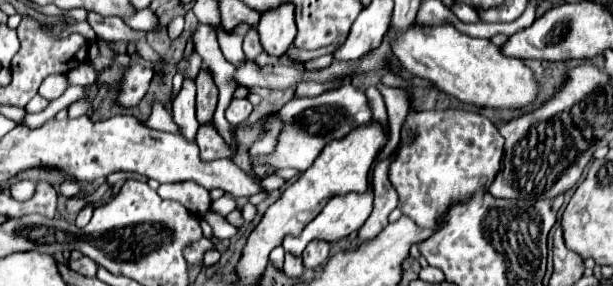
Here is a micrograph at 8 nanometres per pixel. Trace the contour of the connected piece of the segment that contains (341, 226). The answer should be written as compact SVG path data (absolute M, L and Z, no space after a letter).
M367 186L365 192L349 192L345 196L335 196L327 202L327 206L321 210L321 214L303 228L303 232L299 236L285 236L283 248L287 252L301 254L313 238L323 238L323 240L329 240L329 242L337 242L337 240L345 238L347 234L351 234L351 232L355 232L363 226L363 222L371 214L371 206L373 206L373 186Z

